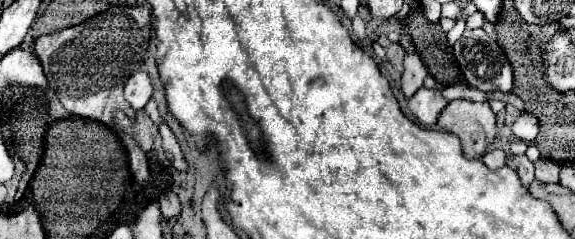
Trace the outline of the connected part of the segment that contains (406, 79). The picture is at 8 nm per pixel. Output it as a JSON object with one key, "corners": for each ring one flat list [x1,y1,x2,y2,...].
{"corners":[[415,52,405,54,405,72,401,76,401,90,407,98,411,98,423,86,425,76,427,76,427,68,423,60]]}

